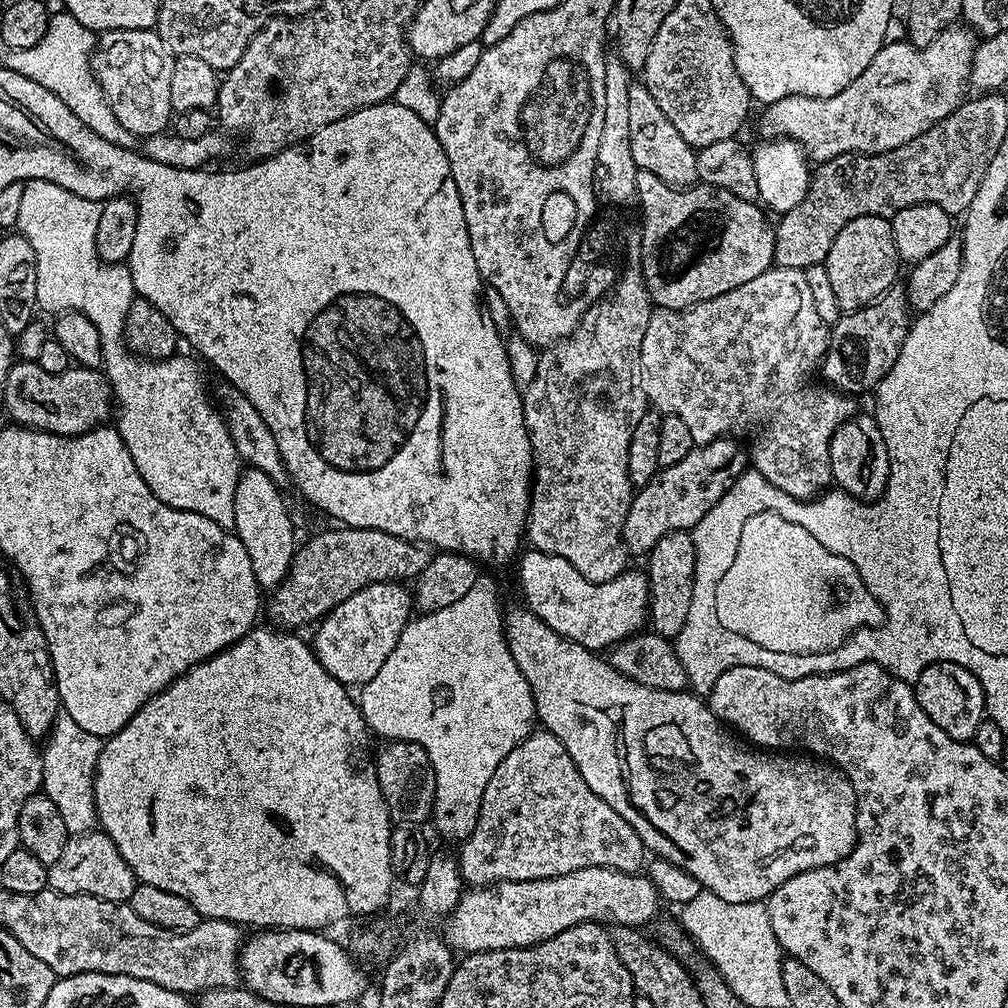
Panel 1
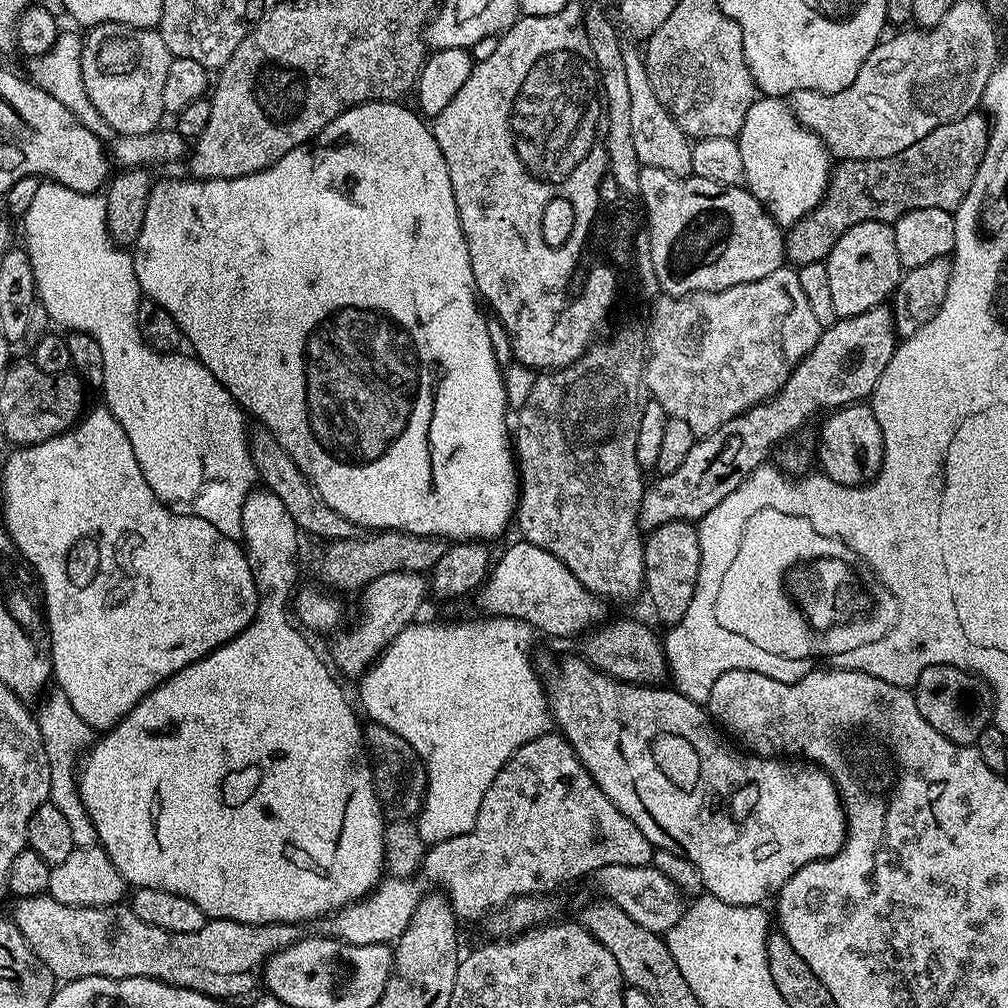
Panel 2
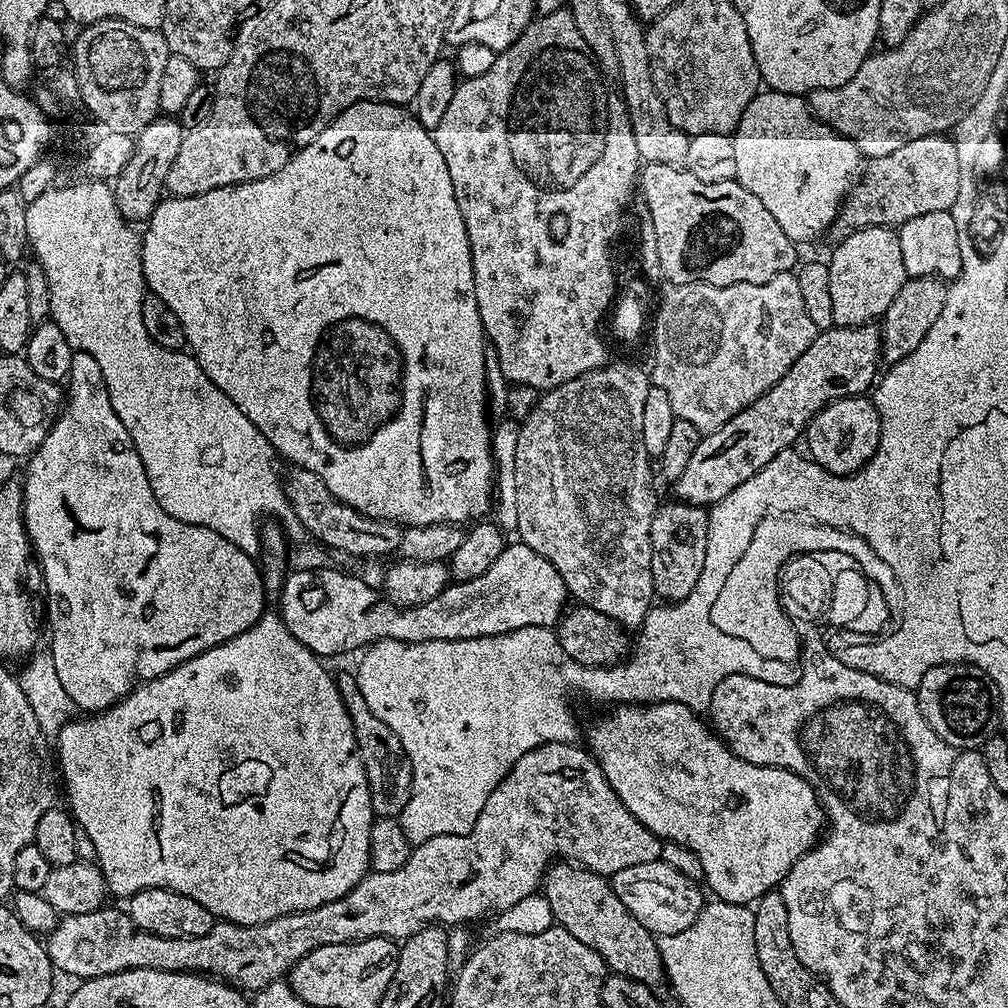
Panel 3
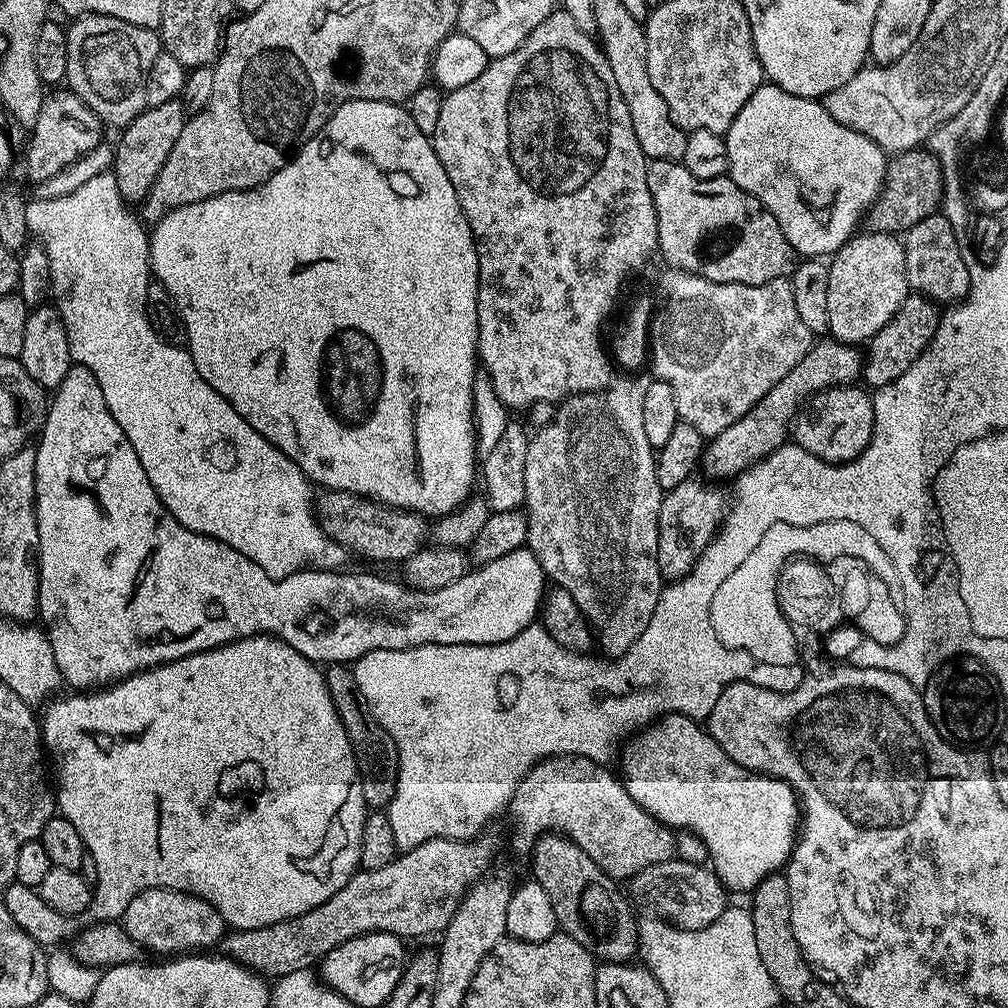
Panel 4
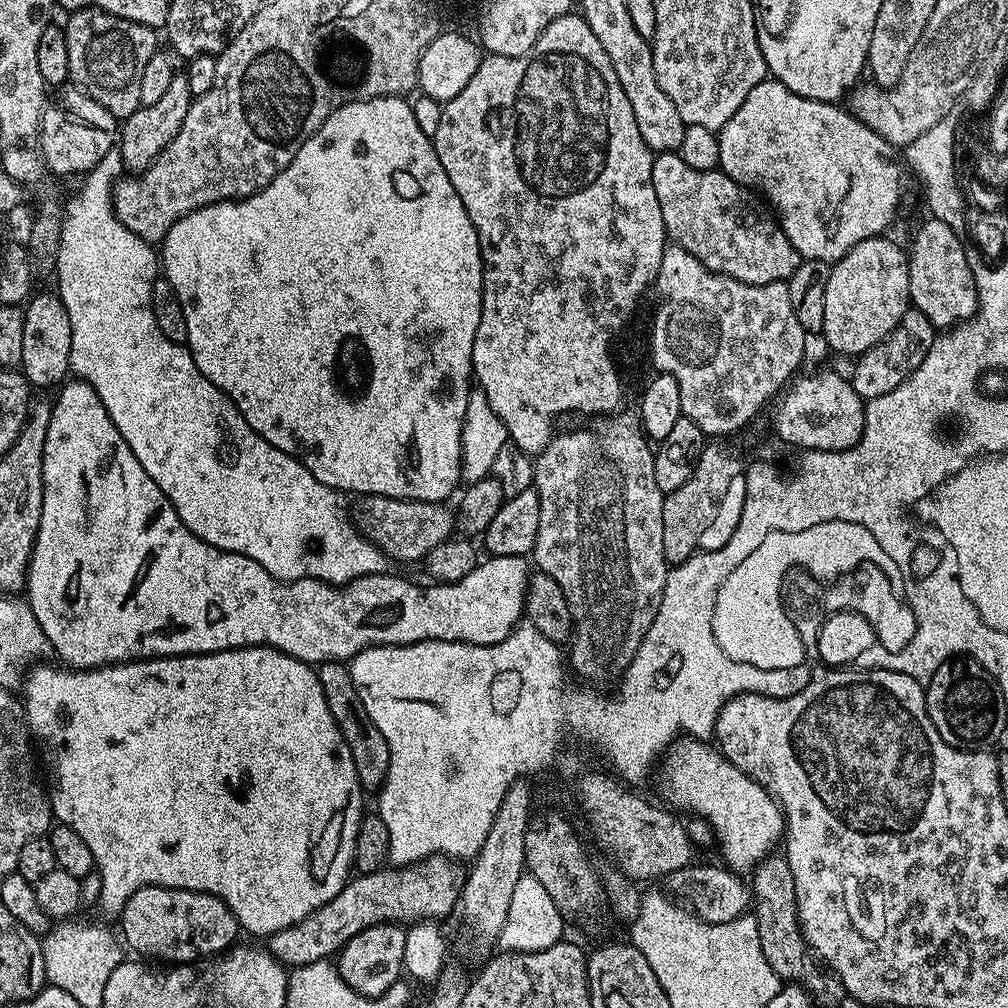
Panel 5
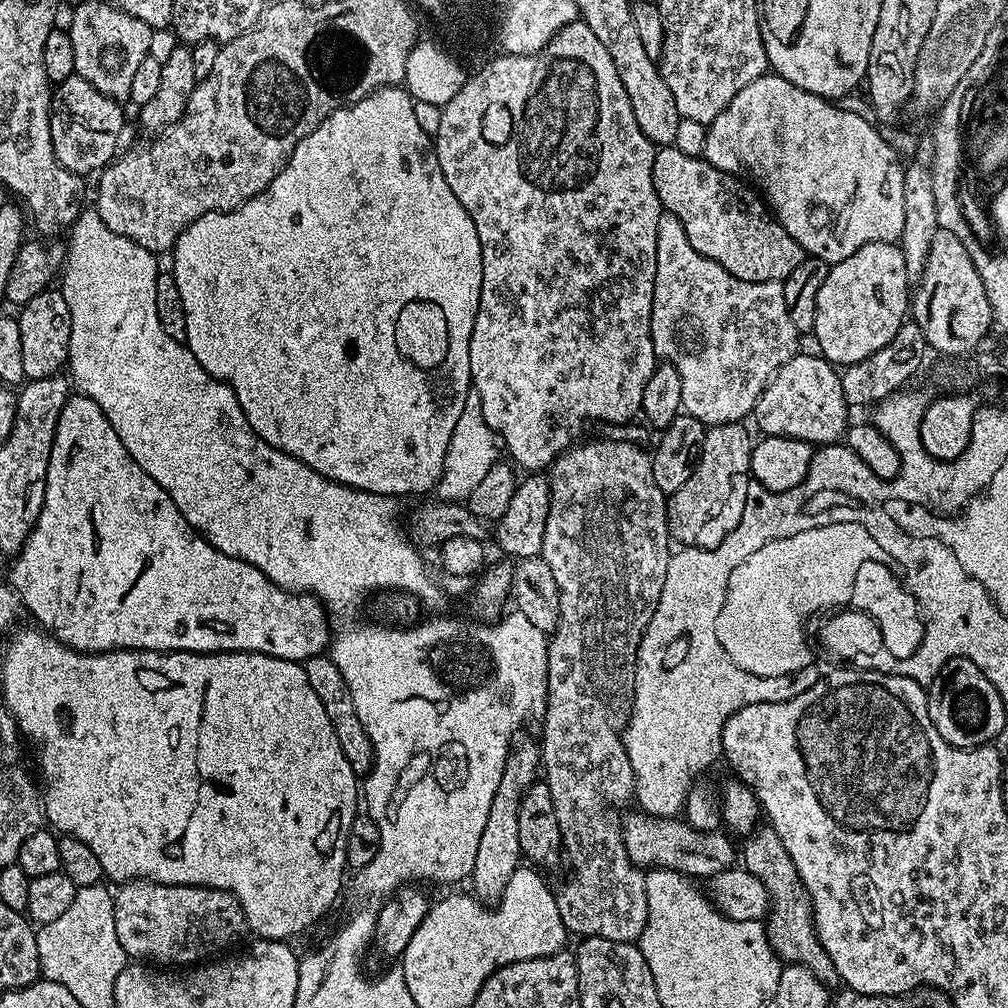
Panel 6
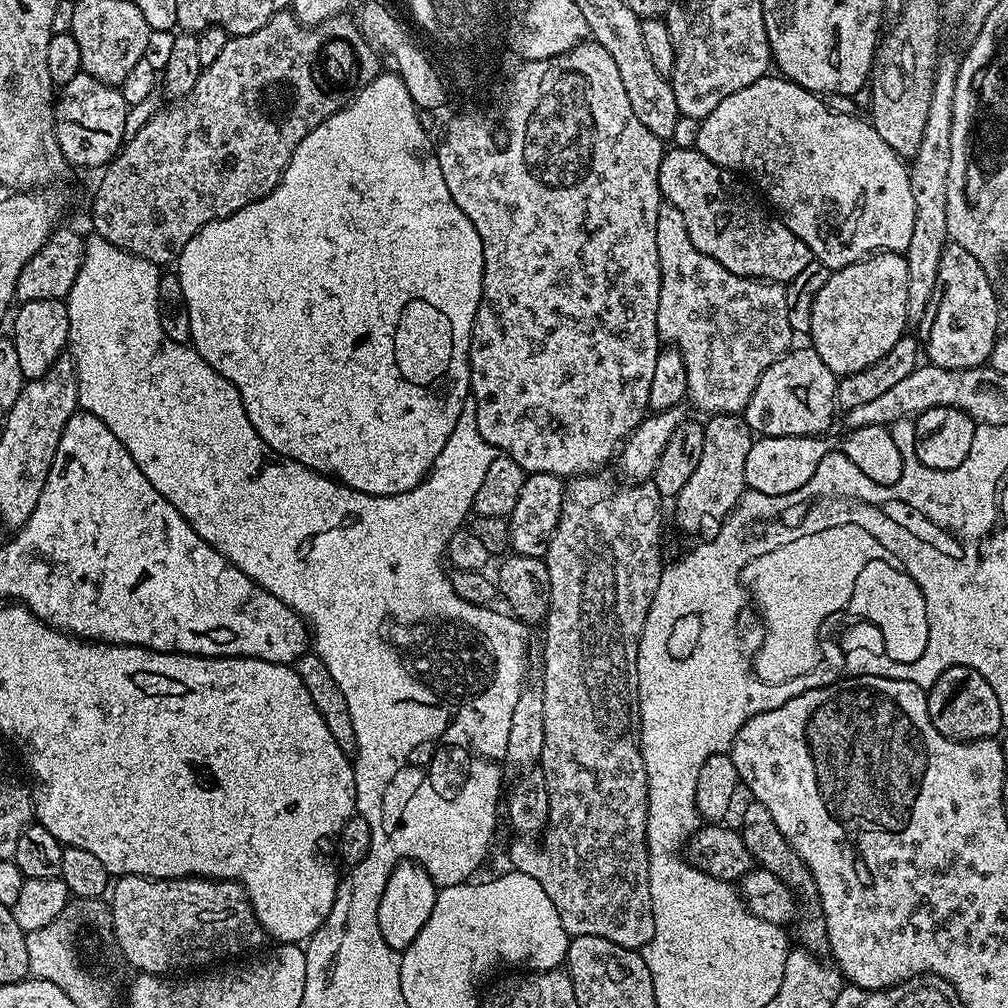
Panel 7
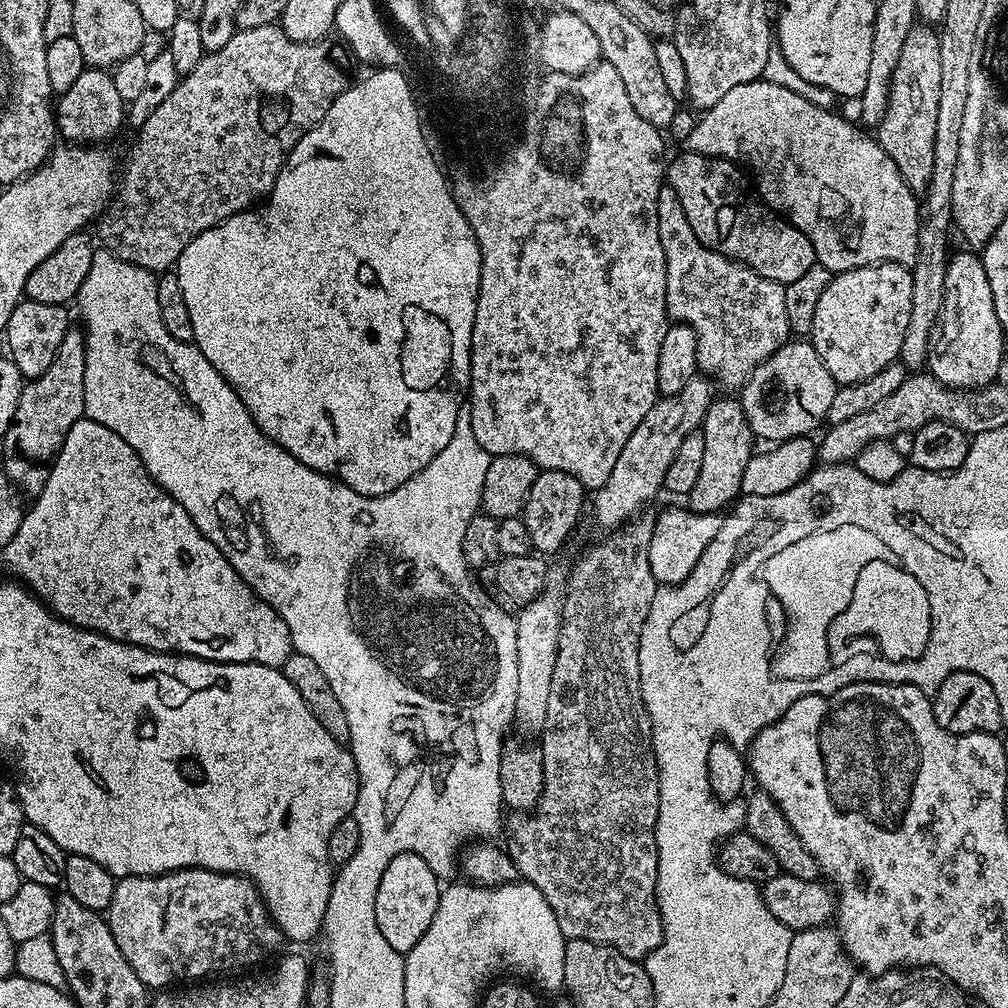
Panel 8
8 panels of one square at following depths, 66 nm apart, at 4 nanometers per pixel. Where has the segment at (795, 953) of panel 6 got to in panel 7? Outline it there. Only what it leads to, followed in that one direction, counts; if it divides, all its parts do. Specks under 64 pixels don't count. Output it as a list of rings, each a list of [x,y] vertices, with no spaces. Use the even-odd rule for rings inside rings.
[[[748,802],[744,808],[744,817],[738,823],[738,831],[742,842],[746,842],[746,846],[750,850],[753,861],[759,867],[766,869],[774,874],[774,878],[784,881],[788,889],[796,895],[797,910],[796,919],[794,921],[794,929],[796,928],[796,936],[799,947],[808,949],[809,952],[824,954],[828,952],[828,935],[826,934],[826,918],[822,910],[822,902],[818,894],[818,886],[814,882],[814,878],[810,874],[810,870],[806,866],[806,862],[802,862],[802,858],[798,858],[798,854],[794,850],[794,846],[790,846],[790,842],[786,842],[786,838],[782,838],[782,830],[778,830],[774,817],[770,814],[770,810],[766,810],[766,806],[755,802]]]

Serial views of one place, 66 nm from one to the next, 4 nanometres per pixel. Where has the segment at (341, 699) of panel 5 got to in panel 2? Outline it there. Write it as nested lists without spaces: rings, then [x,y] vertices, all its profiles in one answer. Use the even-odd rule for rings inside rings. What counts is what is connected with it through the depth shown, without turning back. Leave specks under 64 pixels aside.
[[[371,722],[363,725],[364,746],[368,749],[368,758],[372,762],[372,781],[376,787],[376,797],[380,811],[389,821],[412,820],[419,813],[424,802],[424,792],[428,789],[428,776],[424,772],[424,763],[420,755],[402,738],[381,724]]]

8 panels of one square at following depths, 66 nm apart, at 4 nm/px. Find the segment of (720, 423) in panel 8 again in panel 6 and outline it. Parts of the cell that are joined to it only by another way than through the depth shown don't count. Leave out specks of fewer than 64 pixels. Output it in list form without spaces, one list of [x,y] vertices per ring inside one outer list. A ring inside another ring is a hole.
[[[713,424],[704,433],[700,461],[694,474],[668,501],[668,535],[685,548],[717,548],[742,522],[752,475],[754,436],[739,424]]]

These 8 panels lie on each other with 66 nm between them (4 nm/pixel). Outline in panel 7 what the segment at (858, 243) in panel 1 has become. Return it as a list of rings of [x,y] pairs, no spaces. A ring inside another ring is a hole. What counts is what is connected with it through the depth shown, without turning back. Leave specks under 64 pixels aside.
[[[878,252],[845,268],[835,269],[829,275],[826,286],[818,290],[818,298],[814,298],[814,310],[810,318],[810,347],[838,378],[858,374],[860,370],[866,370],[874,362],[878,362],[882,354],[890,354],[890,346],[894,346],[894,342],[906,335],[907,328],[904,327],[909,327],[909,324],[904,257],[895,252]]]

